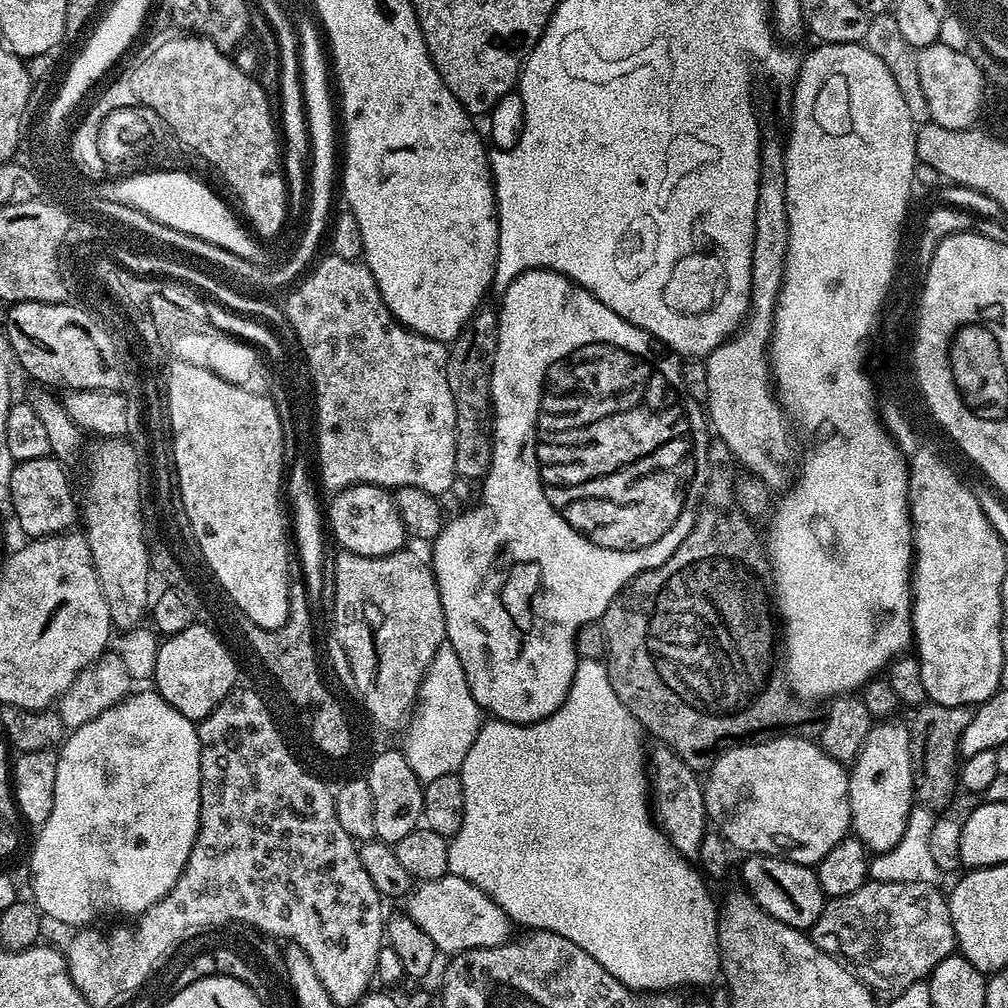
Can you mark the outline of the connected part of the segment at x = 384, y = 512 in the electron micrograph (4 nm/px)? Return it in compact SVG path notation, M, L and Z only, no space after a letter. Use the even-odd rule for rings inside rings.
M355 484L337 491L331 500L326 518L327 521L328 518L330 520L332 532L341 549L363 556L378 557L399 552L405 547L404 540L406 541L408 535L395 508L393 495L387 489L372 484Z

